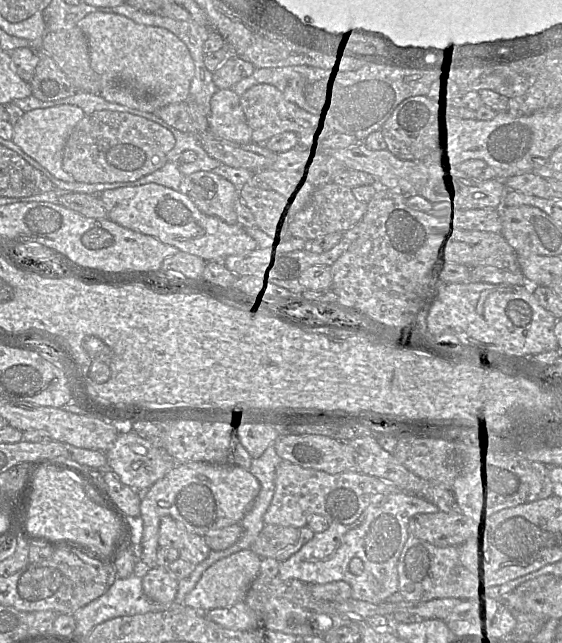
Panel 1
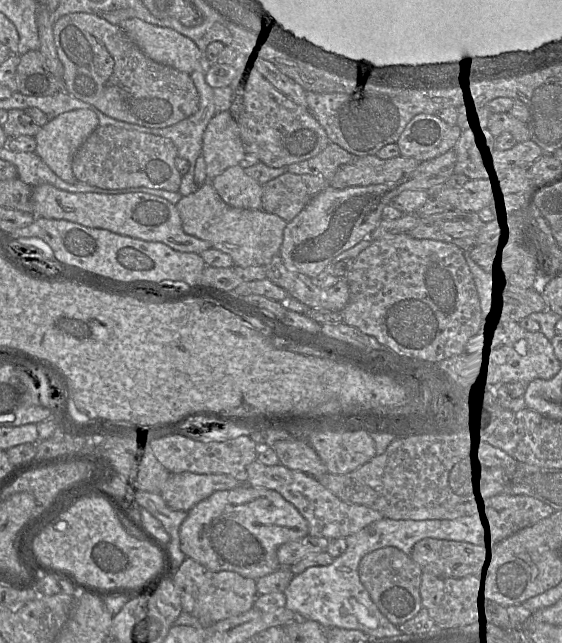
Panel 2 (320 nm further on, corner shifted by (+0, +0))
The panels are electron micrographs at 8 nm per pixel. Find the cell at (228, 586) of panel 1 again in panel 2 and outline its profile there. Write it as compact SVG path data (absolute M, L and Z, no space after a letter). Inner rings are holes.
M249 484L214 492L188 511L179 528L180 548L186 557L210 571L233 571L254 580L279 569L277 550L282 544L308 534L306 519L281 494Z

